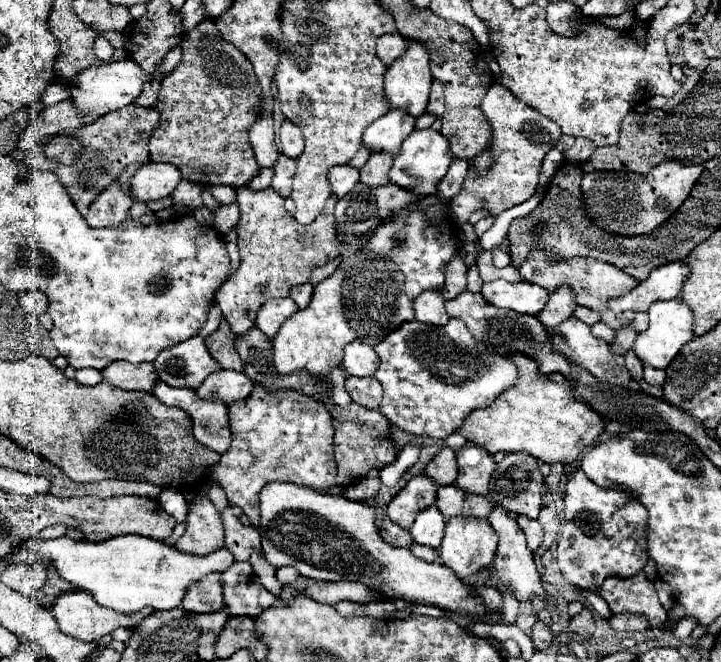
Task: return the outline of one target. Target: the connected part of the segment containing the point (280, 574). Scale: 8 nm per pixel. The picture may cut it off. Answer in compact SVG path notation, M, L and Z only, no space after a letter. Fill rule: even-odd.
M281 567L281 569L277 569L277 579L281 581L281 585L293 583L297 577L299 577L299 573L293 567Z

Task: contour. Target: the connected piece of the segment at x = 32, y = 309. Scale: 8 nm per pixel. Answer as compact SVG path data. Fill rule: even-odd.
M25 291L25 293L19 293L19 303L31 315L41 315L41 313L47 311L47 297L41 291Z

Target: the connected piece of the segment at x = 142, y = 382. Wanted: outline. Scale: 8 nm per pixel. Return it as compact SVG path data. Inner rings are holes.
M113 361L101 371L101 375L109 385L135 391L151 391L149 385L157 379L157 373L153 373L153 363L133 365L127 361Z

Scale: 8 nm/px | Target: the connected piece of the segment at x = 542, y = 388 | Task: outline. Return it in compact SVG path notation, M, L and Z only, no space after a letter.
M513 355L511 361L519 373L517 383L503 391L493 401L493 407L469 413L457 431L467 441L473 439L491 453L527 451L545 463L575 461L579 451L585 445L595 443L603 433L603 417L599 417L587 403L577 401L571 393L571 385L559 373L537 375L537 365L521 355Z

